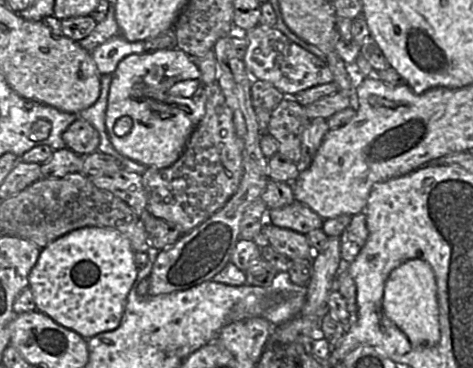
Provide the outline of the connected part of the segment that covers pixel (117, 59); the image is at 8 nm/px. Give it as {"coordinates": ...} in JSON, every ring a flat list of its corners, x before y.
{"coordinates":[[120,33,92,53,102,75,114,75,119,64,129,55,144,54,145,41,130,42]]}

